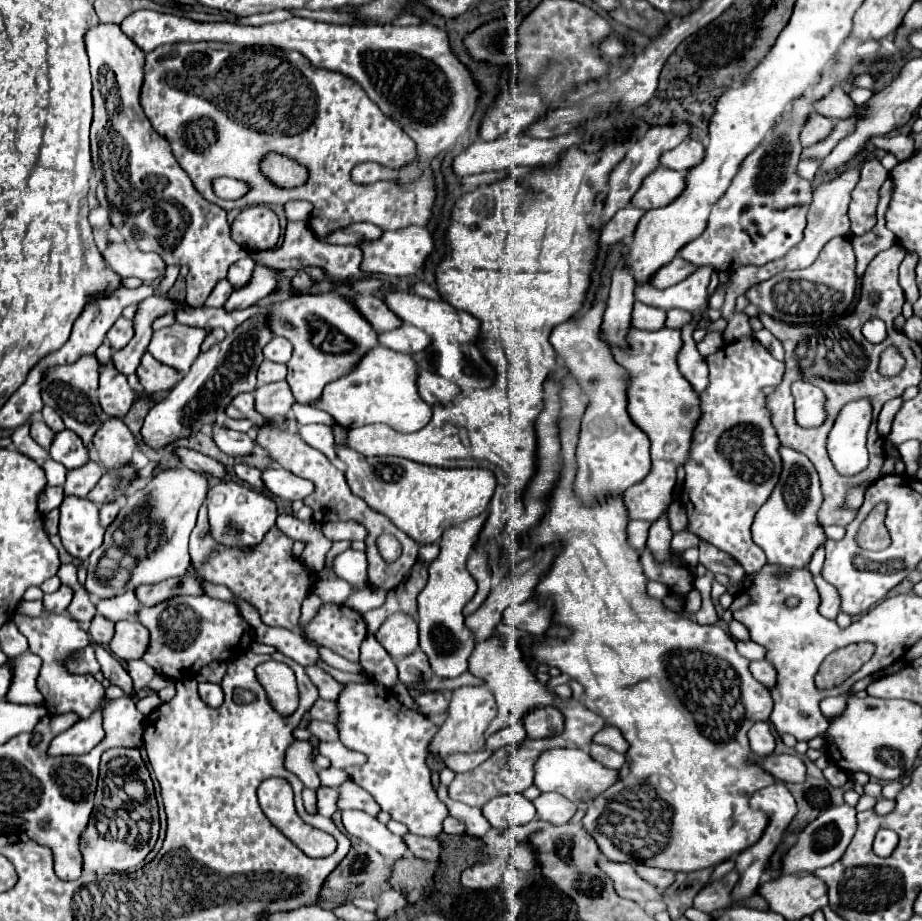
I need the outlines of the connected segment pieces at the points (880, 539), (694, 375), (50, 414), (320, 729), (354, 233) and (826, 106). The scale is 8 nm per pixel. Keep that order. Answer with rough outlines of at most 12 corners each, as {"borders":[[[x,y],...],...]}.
{"borders":[[[886,502],[864,520],[858,542],[866,550],[890,546]],[[704,311],[682,327],[680,372],[696,392],[708,388],[706,360],[692,337]],[[44,406],[40,414],[50,430],[62,432],[66,428],[62,418]],[[312,720],[308,728],[318,740],[338,740],[332,722]],[[352,224],[324,242],[360,246],[374,242],[382,230],[374,224]],[[842,88],[816,104],[816,112],[828,118],[846,120],[856,104]]]}

